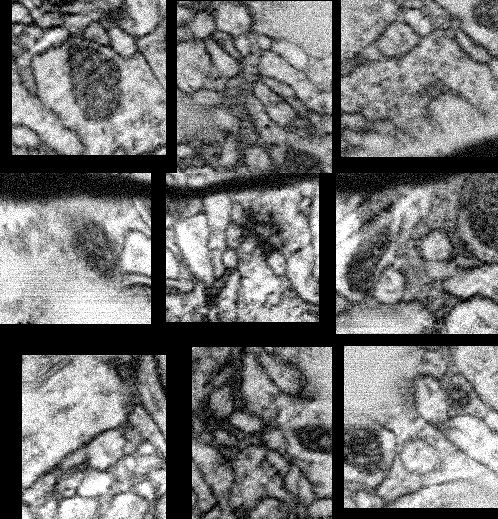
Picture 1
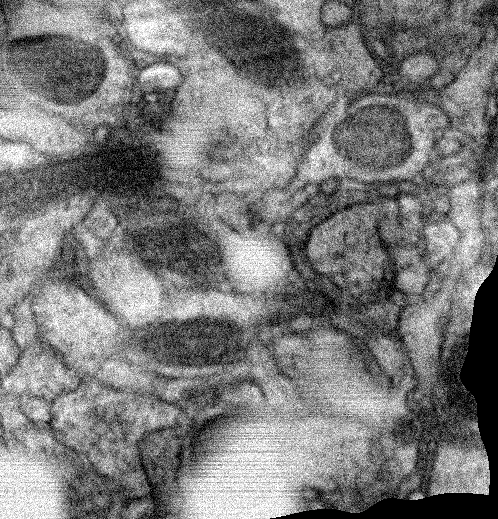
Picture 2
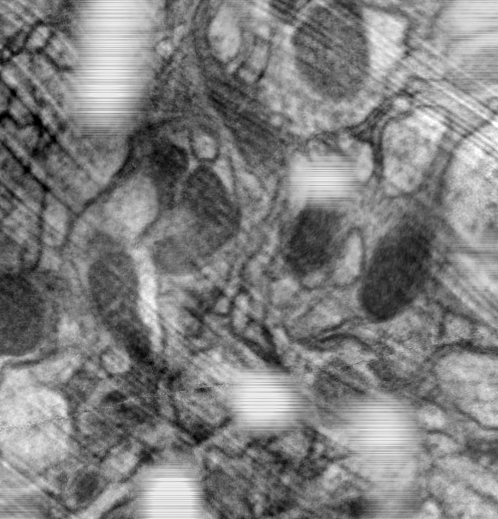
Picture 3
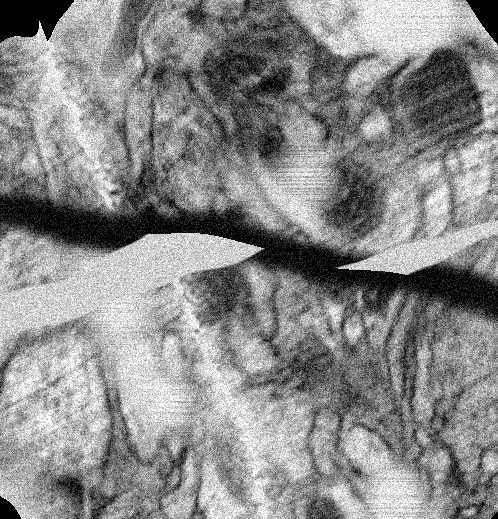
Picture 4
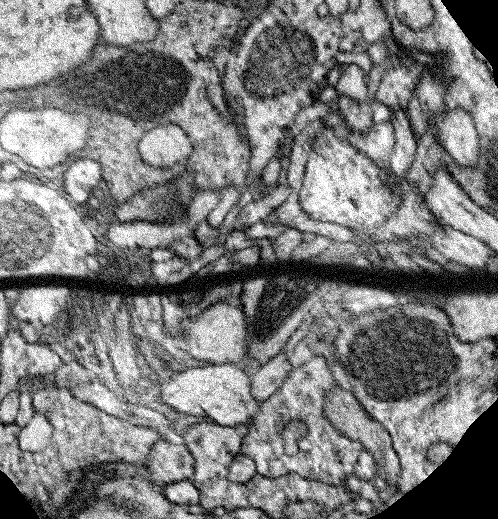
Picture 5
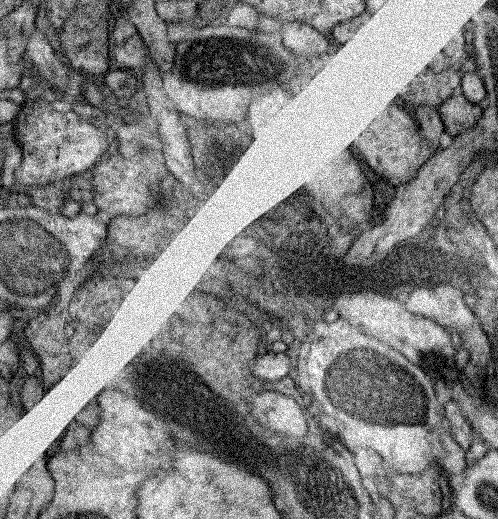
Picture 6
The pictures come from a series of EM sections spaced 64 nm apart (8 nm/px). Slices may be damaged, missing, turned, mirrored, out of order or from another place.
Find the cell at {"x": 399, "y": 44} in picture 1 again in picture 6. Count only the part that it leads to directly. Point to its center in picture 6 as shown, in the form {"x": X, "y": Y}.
{"x": 458, "y": 116}

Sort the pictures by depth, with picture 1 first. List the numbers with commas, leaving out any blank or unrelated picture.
1, 4, 3, 5, 2, 6

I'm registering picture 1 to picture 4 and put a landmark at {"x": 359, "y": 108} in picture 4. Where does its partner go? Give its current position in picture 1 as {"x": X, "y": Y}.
{"x": 436, "y": 263}

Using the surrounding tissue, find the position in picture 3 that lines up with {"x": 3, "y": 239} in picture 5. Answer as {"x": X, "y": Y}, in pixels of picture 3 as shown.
{"x": 333, "y": 41}

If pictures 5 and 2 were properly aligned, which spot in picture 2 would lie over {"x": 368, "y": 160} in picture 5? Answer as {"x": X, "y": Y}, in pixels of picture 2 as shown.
{"x": 383, "y": 255}

